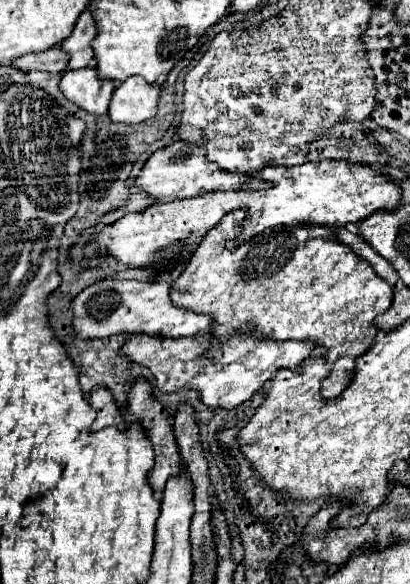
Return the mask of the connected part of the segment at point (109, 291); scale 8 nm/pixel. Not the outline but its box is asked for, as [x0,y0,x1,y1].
[71,279,211,339]

